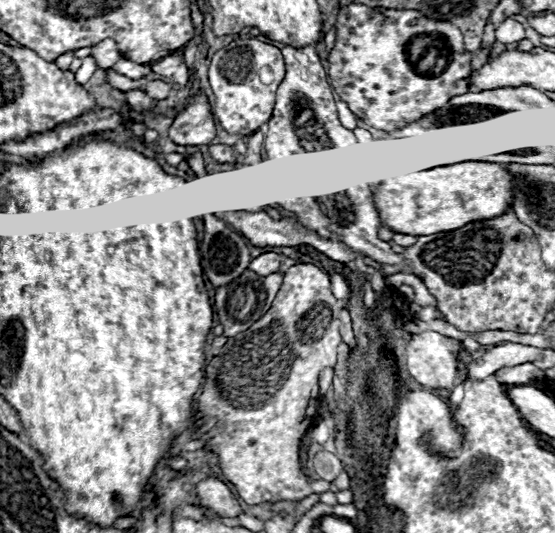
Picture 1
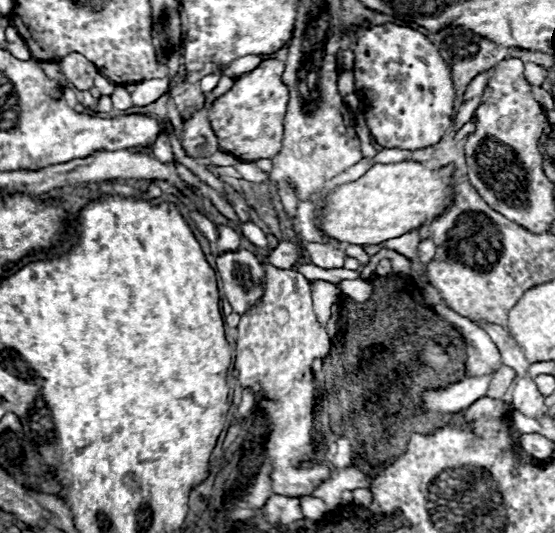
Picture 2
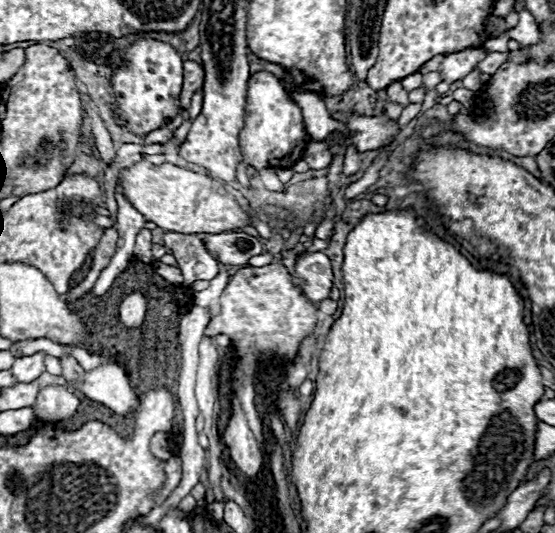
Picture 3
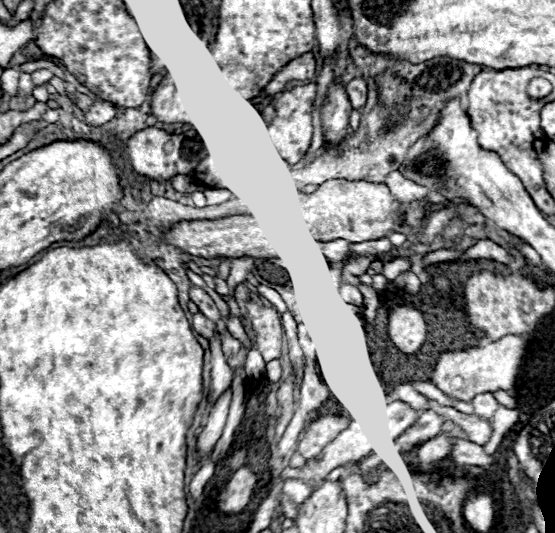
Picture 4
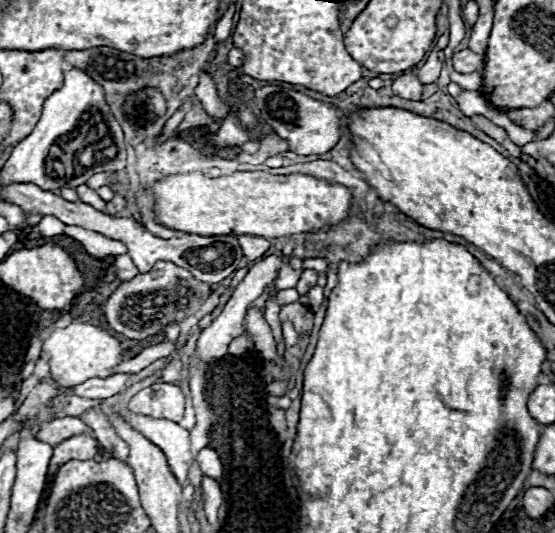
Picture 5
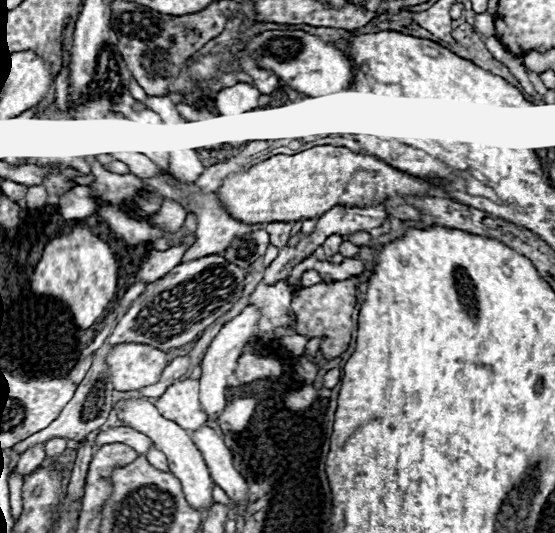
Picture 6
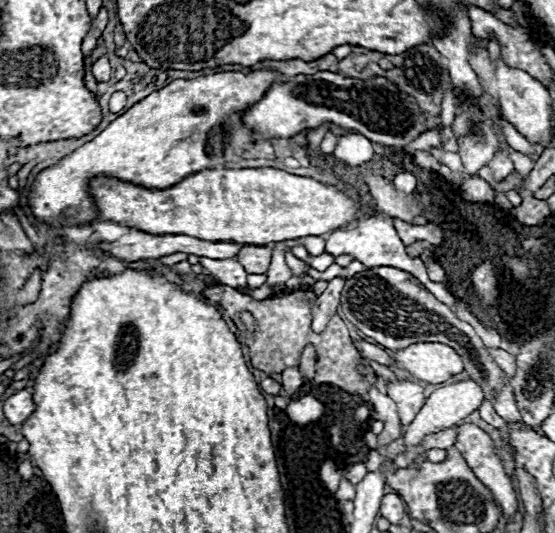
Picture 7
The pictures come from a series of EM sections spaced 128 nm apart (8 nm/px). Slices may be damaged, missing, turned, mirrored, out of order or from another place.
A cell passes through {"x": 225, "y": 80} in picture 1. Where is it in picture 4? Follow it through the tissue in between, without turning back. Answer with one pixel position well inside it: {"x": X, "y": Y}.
{"x": 288, "y": 137}

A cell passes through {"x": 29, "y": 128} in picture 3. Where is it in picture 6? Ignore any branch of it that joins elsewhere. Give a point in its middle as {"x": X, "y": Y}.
{"x": 38, "y": 25}

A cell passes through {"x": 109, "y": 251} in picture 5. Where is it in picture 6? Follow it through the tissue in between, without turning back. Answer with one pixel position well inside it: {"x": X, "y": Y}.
{"x": 132, "y": 231}

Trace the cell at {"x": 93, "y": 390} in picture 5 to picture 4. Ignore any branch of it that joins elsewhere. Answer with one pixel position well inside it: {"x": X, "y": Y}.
{"x": 479, "y": 432}

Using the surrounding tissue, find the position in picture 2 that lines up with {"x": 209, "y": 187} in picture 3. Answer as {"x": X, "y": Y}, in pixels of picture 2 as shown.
{"x": 331, "y": 188}

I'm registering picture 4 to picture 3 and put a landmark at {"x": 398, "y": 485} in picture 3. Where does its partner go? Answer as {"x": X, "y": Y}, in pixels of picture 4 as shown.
{"x": 77, "y": 496}

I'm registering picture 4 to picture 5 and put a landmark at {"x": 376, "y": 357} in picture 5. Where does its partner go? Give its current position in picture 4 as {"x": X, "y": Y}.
{"x": 128, "y": 379}

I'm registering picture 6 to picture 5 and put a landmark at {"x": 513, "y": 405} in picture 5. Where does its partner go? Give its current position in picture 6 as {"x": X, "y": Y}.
{"x": 554, "y": 378}

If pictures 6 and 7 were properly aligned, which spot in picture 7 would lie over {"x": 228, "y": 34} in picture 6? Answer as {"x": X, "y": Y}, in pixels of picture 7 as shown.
{"x": 342, "y": 77}

